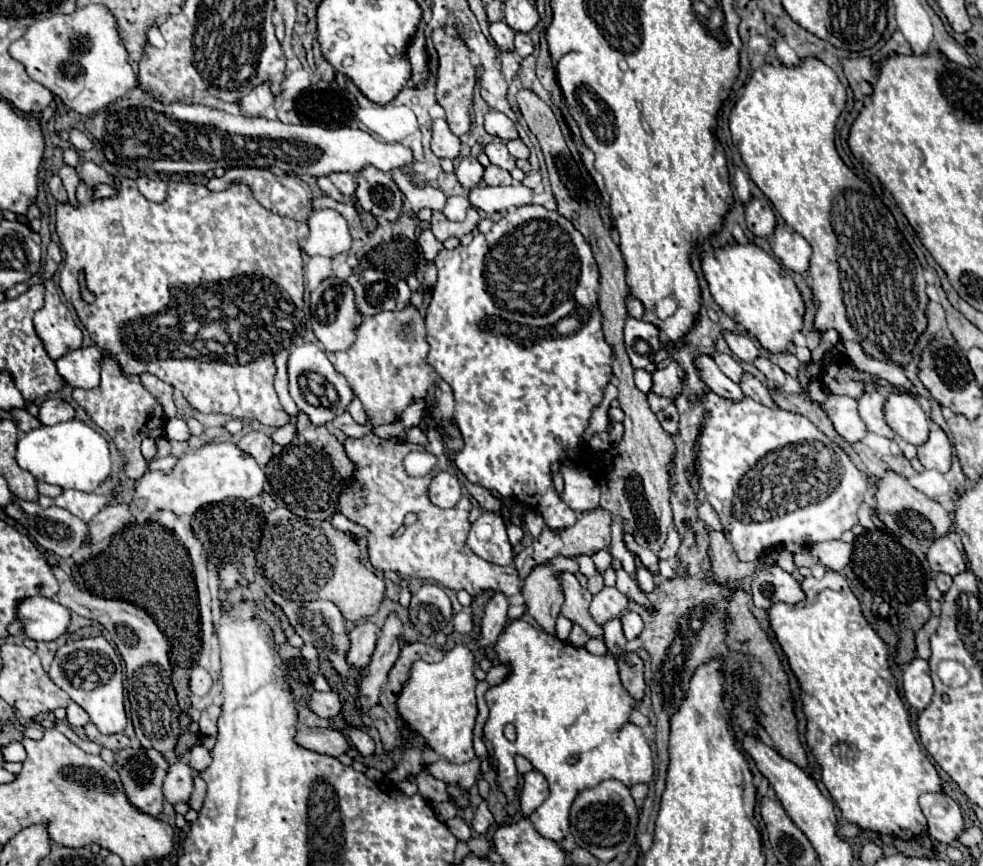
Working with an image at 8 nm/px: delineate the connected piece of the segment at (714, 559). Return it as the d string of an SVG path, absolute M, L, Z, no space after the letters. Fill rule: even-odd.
M711 532L711 536L713 542L709 552L711 552L711 564L713 564L713 572L717 574L717 580L735 580L735 578L755 574L759 558L755 558L753 562L741 562L723 532Z

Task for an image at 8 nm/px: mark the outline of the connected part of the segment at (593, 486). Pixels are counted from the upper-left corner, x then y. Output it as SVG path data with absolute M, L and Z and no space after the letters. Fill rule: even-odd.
M563 468L563 478L565 478L565 490L563 490L563 500L575 512L585 512L587 508L597 508L599 506L599 482L591 476L581 474L575 468Z

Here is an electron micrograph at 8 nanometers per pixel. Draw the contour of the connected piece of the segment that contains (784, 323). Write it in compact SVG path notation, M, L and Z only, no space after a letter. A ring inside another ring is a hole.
M731 244L721 250L705 252L701 258L711 296L723 312L741 324L749 336L757 338L765 350L773 354L787 352L793 344L793 334L803 328L805 316L805 302L789 270L781 268L775 258L753 244Z

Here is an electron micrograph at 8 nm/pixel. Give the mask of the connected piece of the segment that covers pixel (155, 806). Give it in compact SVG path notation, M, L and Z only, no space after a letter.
M125 748L119 752L115 768L131 804L135 804L141 812L159 816L163 806L161 784L169 768L167 760L153 748Z

